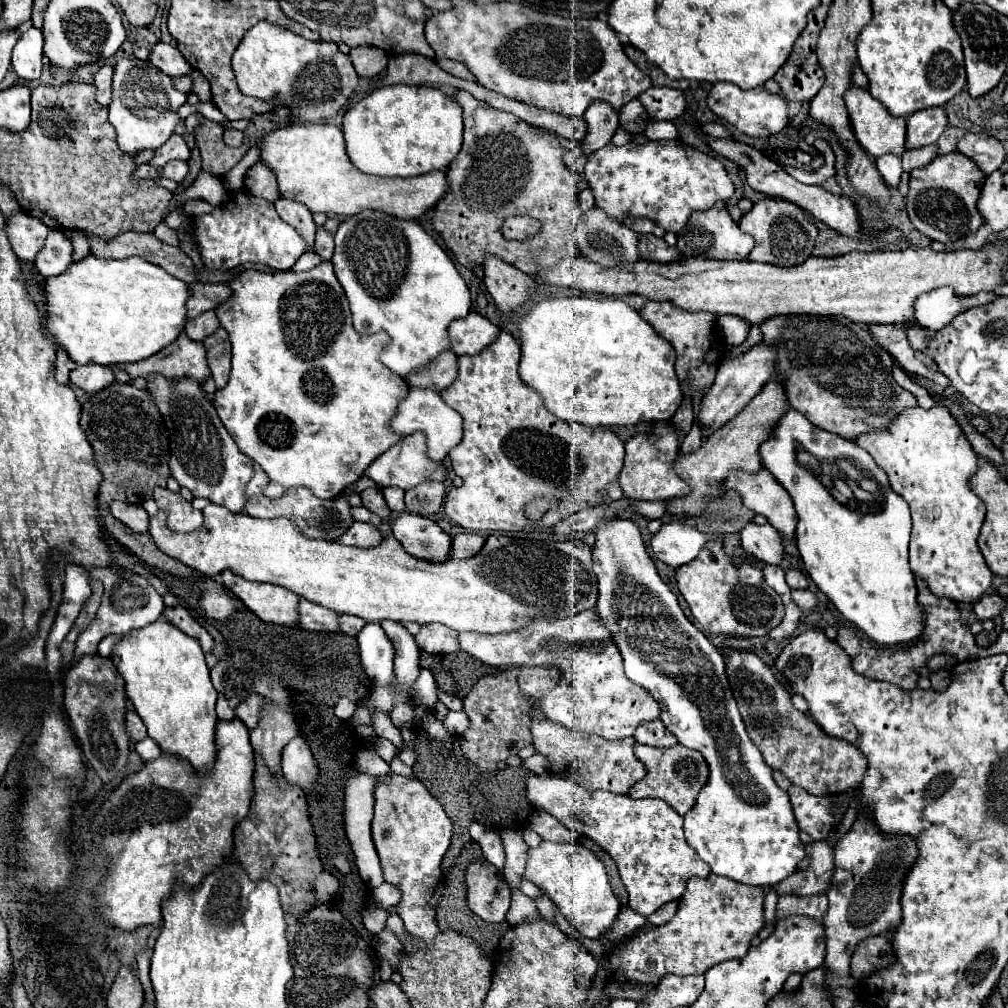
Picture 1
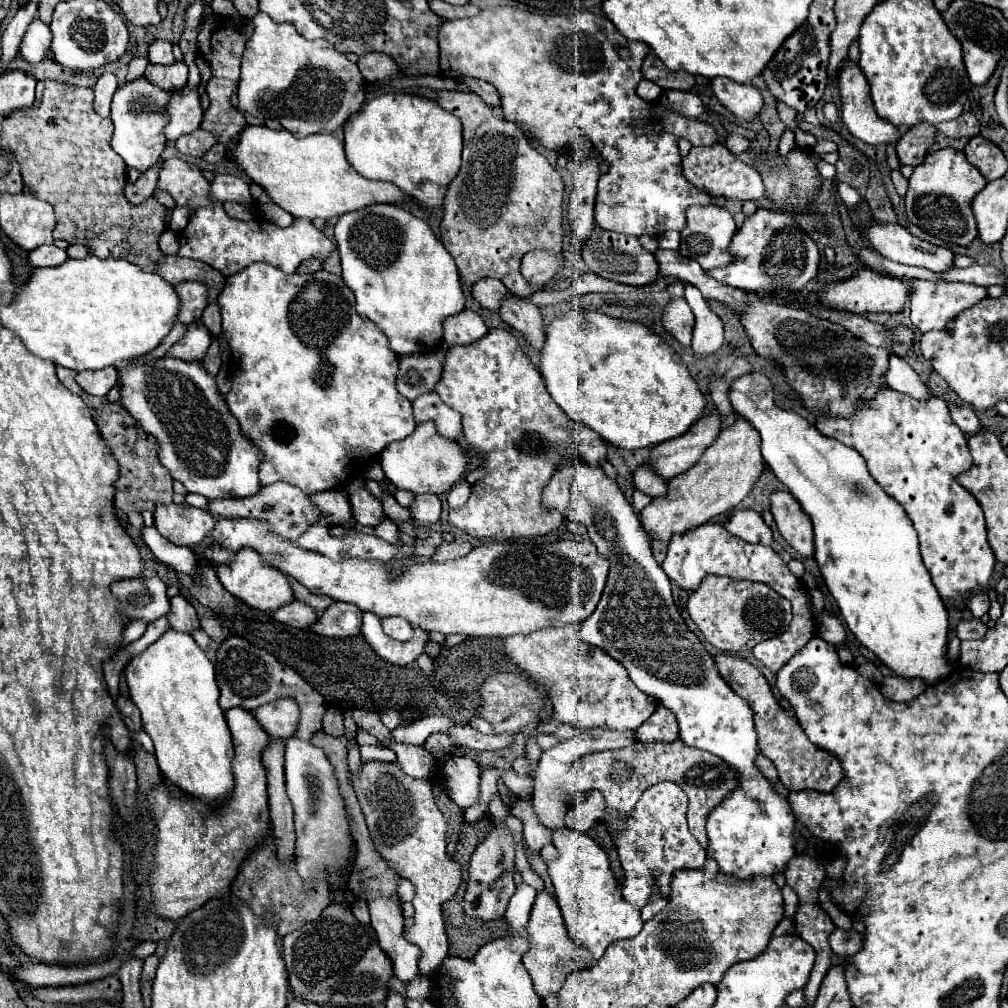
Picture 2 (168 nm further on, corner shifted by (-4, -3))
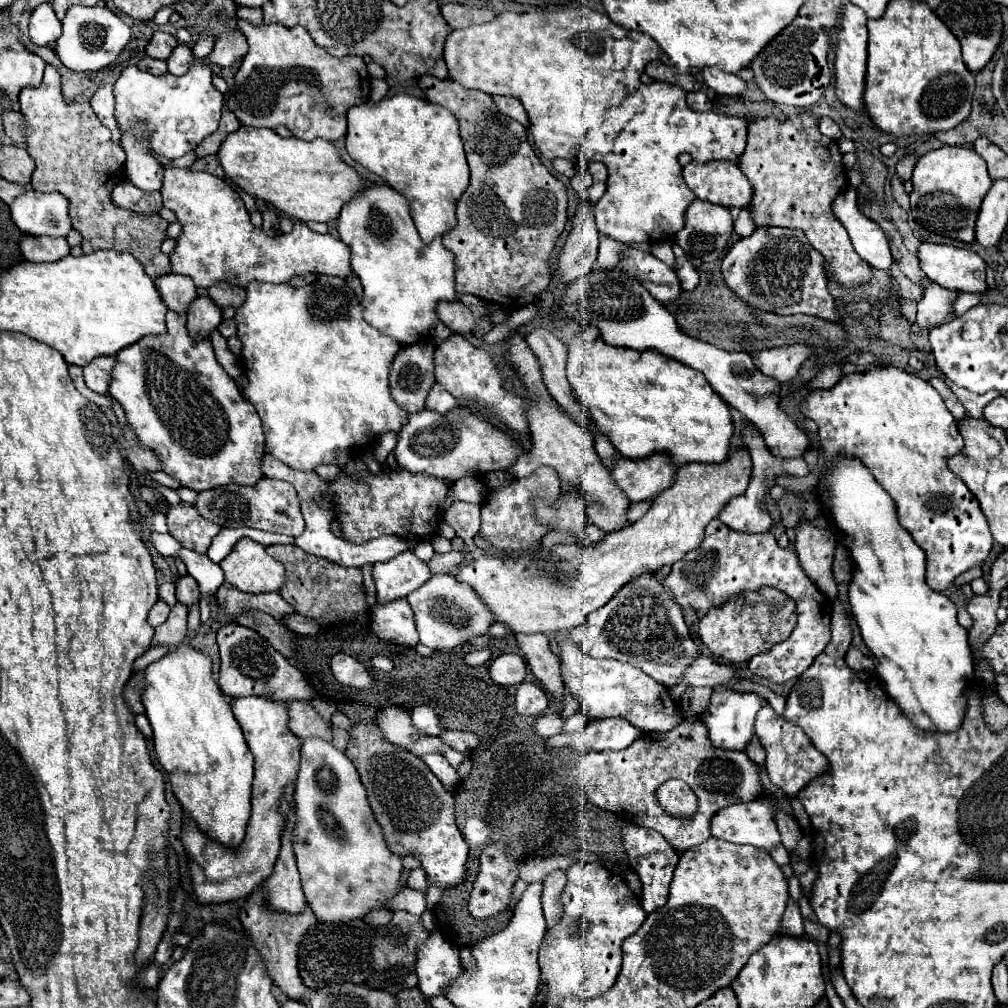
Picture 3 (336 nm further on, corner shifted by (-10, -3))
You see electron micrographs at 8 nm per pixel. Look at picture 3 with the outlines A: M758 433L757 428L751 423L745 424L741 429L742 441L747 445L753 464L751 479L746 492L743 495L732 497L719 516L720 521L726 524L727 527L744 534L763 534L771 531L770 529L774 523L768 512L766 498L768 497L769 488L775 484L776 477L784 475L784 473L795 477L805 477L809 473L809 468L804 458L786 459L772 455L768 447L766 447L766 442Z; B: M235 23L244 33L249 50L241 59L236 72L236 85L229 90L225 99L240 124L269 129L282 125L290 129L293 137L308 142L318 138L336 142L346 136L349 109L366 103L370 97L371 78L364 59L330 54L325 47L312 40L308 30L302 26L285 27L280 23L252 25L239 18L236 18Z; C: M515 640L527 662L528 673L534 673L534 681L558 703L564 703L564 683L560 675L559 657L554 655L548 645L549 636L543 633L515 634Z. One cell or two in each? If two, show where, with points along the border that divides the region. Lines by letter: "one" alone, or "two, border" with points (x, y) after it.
A: one
B: one
C: one

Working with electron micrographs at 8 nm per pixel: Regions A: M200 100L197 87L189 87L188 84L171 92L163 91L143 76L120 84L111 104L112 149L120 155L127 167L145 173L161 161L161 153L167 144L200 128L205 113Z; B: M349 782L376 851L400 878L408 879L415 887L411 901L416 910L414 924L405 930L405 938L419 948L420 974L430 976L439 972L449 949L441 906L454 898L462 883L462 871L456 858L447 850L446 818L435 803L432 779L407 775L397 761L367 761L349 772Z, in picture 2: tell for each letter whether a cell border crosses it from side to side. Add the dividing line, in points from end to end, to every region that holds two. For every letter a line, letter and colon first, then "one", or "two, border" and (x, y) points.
A: two, border (170, 92), (168, 102), (164, 107), (166, 124), (162, 130), (167, 143)
B: one

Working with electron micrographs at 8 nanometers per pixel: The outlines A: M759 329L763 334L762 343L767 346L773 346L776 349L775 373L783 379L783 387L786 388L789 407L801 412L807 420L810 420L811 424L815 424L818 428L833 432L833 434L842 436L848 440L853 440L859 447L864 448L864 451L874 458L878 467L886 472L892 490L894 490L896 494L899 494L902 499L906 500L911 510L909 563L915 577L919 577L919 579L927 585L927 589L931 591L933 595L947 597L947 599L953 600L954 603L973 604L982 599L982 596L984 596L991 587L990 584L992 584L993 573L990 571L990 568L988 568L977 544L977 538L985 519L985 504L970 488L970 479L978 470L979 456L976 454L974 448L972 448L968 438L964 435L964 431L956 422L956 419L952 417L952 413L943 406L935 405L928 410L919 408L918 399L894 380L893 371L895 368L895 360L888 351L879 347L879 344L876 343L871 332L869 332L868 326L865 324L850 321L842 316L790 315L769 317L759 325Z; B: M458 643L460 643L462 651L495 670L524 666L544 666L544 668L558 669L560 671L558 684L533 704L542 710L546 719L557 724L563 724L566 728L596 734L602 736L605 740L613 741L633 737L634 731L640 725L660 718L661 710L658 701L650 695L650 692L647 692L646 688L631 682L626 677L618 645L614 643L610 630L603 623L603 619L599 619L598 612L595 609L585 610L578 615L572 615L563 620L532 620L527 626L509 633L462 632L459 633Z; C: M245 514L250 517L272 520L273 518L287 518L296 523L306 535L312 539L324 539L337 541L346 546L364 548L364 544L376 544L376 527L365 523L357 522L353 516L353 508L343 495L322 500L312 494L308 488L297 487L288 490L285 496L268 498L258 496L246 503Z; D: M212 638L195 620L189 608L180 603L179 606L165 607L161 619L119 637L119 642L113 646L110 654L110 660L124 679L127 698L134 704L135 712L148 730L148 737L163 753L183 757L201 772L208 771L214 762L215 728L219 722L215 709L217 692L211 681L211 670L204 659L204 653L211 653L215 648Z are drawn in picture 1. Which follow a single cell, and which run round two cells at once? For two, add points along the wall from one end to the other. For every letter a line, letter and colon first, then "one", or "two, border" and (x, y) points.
A: two, border (918, 407), (904, 409), (887, 426), (863, 433), (854, 440)
B: one
C: two, border (354, 520), (346, 530), (337, 540)
D: two, border (163, 617), (165, 616), (174, 625), (193, 637), (204, 652)

